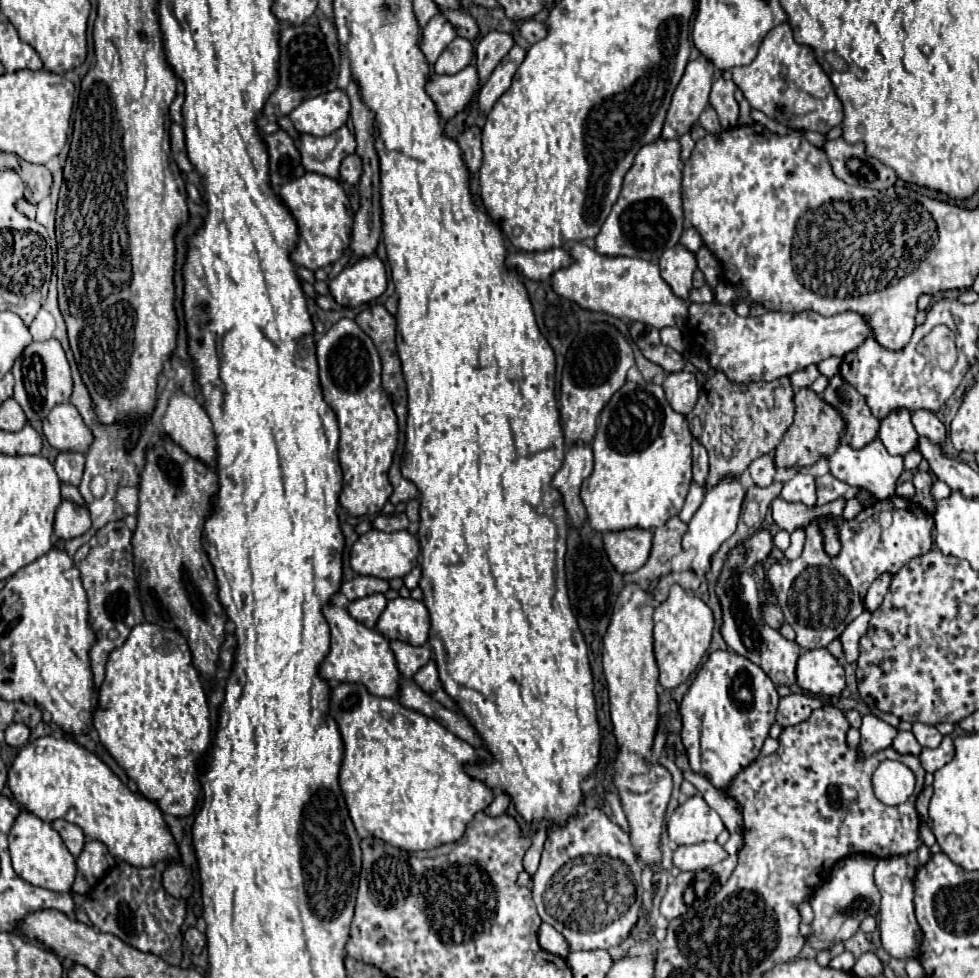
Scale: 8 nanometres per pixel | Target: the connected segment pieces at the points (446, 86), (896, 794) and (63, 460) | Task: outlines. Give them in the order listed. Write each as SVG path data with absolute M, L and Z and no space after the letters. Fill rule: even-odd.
M467 66L465 70L451 76L437 76L431 72L425 84L425 92L435 102L441 120L447 122L471 102L477 92L477 84L477 70Z
M884 760L872 776L875 796L889 806L903 804L915 788L913 772L899 761Z
M59 452L55 458L55 472L67 484L79 484L83 476L85 454L83 452Z

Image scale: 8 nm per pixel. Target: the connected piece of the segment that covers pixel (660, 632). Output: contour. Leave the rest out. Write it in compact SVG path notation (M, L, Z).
M673 586L669 598L655 608L655 658L659 666L659 684L663 688L677 688L683 684L699 666L711 644L713 614L709 606L697 596L685 592L681 586Z

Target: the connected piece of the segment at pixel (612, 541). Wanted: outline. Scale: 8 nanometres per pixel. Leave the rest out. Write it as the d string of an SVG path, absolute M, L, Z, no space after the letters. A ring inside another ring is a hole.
M621 530L621 532L605 532L603 544L609 556L609 562L617 568L619 574L639 570L651 552L651 530Z

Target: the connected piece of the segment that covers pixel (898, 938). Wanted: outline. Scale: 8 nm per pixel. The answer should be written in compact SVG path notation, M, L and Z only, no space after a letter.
M921 844L917 850L905 854L905 856L893 856L893 858L883 858L877 862L875 868L875 882L881 892L881 908L883 908L883 918L879 922L879 932L881 932L881 942L883 948L893 956L893 958L915 958L919 952L919 942L921 942L921 928L915 920L915 906L913 906L913 880L917 870L929 860L931 852L925 844Z

